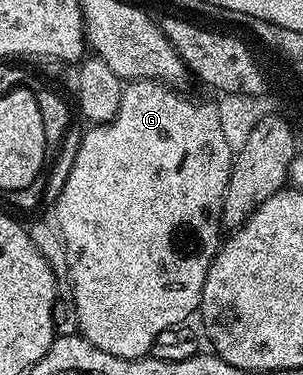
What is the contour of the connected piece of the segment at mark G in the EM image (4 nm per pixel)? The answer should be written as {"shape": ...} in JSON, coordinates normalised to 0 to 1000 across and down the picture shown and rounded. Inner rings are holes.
{"shape":[[[446,211],[419,219],[396,259],[396,291],[383,312],[370,312],[370,323],[300,336],[267,352],[271,371],[234,459],[211,483],[208,509],[172,541],[182,573],[175,581],[185,587],[191,621],[205,629],[224,685],[231,757],[244,765],[257,891],[304,920],[317,920],[317,931],[343,931],[343,941],[370,941],[370,952],[386,957],[462,957],[492,949],[502,909],[515,909],[518,893],[538,877],[611,864],[624,853],[614,848],[663,821],[673,749],[726,656],[719,616],[736,613],[733,549],[746,499],[759,491],[759,453],[772,437],[776,405],[759,403],[736,347],[726,344],[716,283],[703,272],[663,275],[653,264],[624,264],[587,243],[597,240],[515,211]]]}

